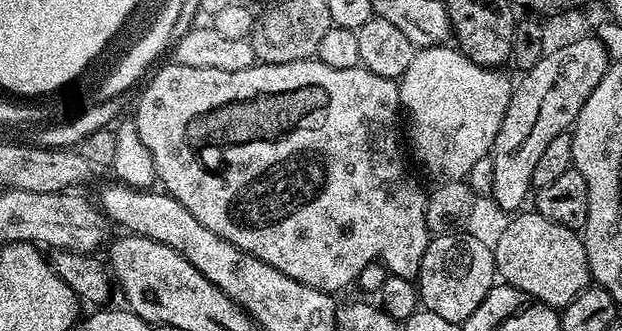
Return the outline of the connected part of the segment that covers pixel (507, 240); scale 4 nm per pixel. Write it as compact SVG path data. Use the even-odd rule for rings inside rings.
M520 211L514 214L494 251L496 274L506 284L545 303L550 309L562 311L592 284L582 236L574 229L553 223L553 219L545 219L540 213Z

